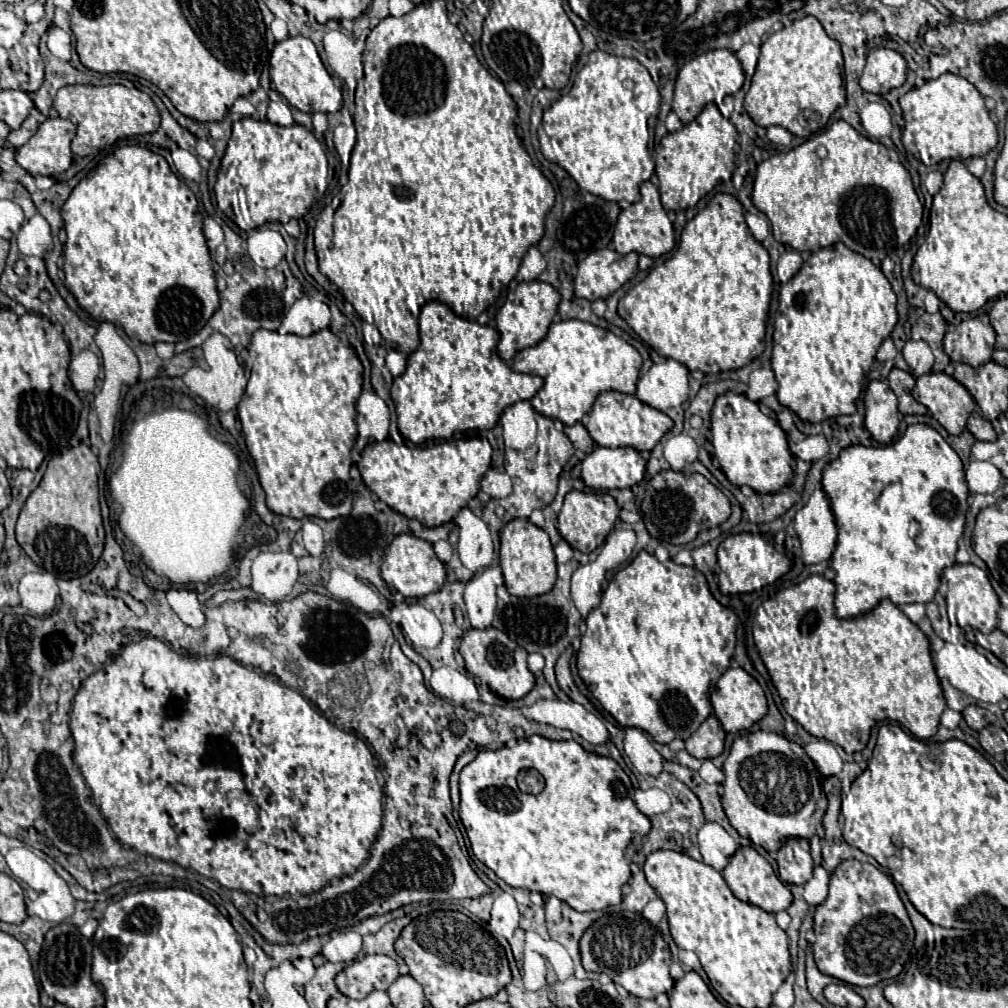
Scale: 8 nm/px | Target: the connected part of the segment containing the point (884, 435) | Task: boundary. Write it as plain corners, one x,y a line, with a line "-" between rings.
872,380
864,394
864,408
864,424
872,438
880,444
890,444
900,424
898,400
890,386
882,380

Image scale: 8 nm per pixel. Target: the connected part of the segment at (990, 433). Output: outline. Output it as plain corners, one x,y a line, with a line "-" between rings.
978,412
968,418
968,430
976,436
976,440
992,442
996,438
996,432
994,432
992,424
986,418
982,418

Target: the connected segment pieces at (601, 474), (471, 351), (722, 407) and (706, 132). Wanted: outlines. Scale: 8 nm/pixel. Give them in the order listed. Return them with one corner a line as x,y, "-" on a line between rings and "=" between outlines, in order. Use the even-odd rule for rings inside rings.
596,446
584,460
580,478
592,490
632,488
642,482
646,462
634,448
=
428,302
422,306
418,317
420,343
408,356
404,374
394,378
390,396
396,406
398,430
400,434
414,442
422,444
426,440
462,439
467,430
490,430
498,422
504,408
512,406
518,400
530,400
542,386
540,376
512,372
496,354
498,332
492,326
480,326
476,320
460,318
452,312
450,306
442,302
=
726,392
716,398
716,404
712,408
712,444
714,444
714,456
720,462
720,468
726,478
734,486
750,486
756,492
776,492
780,490
790,478
792,478
792,454
788,450
788,438
784,430
778,426
774,418
768,418
760,412
758,404
750,402
744,394
=
708,104
690,124
684,124
678,132
666,134
656,154
656,176
660,180
662,206
670,212
682,212
696,206
718,184
730,182
736,170
734,146
738,132
730,120
726,120
716,104

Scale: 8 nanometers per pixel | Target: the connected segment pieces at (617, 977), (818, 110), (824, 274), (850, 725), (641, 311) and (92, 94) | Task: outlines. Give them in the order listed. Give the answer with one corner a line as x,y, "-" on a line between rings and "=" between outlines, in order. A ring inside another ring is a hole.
622,910
598,918
580,940
580,956
584,970
608,974
614,984
638,998
656,998
674,988
674,980
668,972
672,962
670,948
662,940
658,928
654,928
642,914
=
806,16
802,20
792,22
792,26
782,28
780,32
772,34
764,44
762,44
762,54
758,58
756,72
752,76
750,90
746,92
746,110
750,118
758,126
782,126
794,136
800,138
810,138
818,130
822,130
828,124
828,118
832,116
834,110
844,106
846,102
846,92
842,84
842,52
840,44
824,32
822,24
814,16
=
842,242
812,252
794,278
780,290
780,306
774,316
772,370
778,380
778,400
798,414
802,422
824,422
856,412
856,400
874,362
880,344
896,326
896,294
890,282
868,258
848,250
=
810,576
762,602
752,622
752,632
784,710
808,734
838,744
846,754
856,754
864,750
872,726
880,720
896,720
920,740
928,740
938,732
946,700
934,670
930,642
890,600
882,600
868,614
838,620
834,616
834,584
824,576
=
714,194
708,206
684,226
674,256
628,290
618,302
618,314
662,358
672,358
690,372
700,370
702,374
718,374
740,370
764,352
770,296
772,274
768,252
748,234
740,202
732,194
=
122,84
64,86
54,98
54,108
58,110
60,118
70,120
78,128
78,134
72,140
72,152
76,156
88,156
126,136
150,134
160,128
160,112
152,98
136,88
126,88

